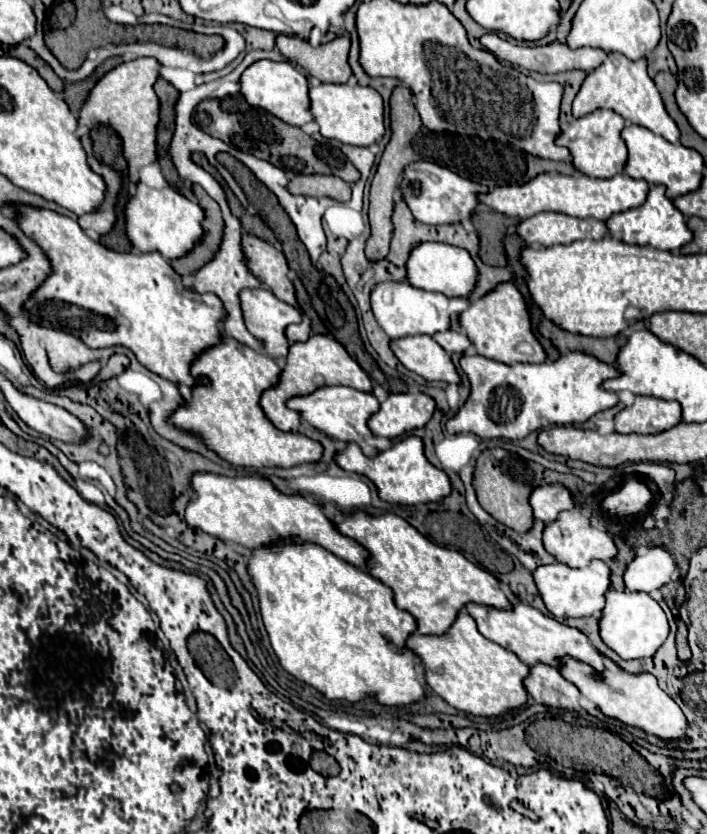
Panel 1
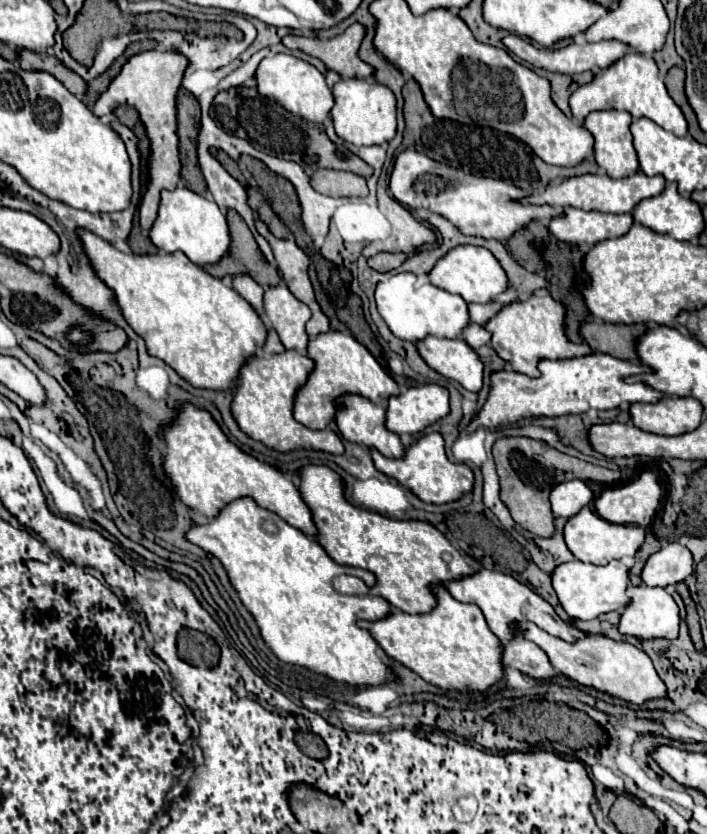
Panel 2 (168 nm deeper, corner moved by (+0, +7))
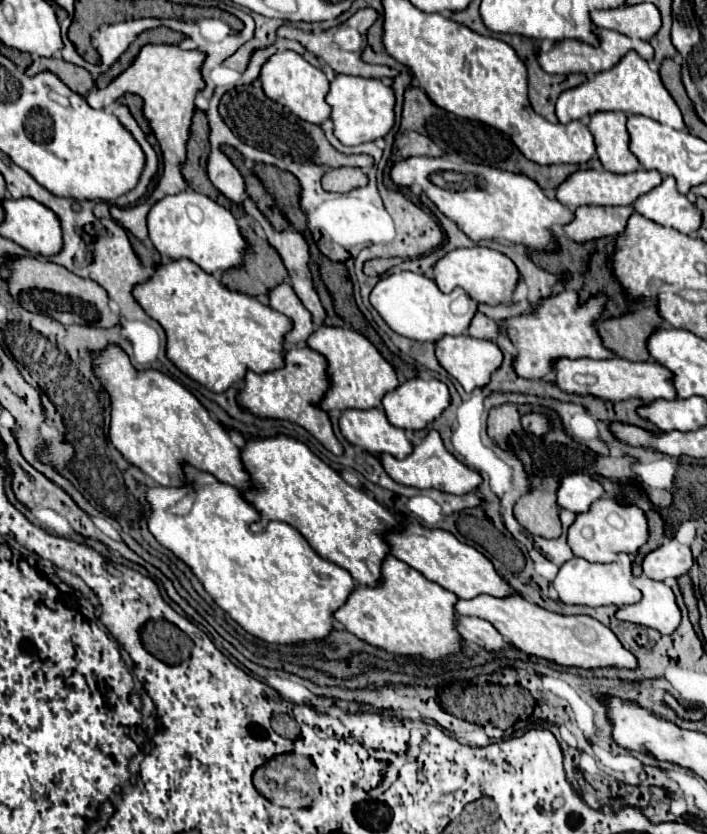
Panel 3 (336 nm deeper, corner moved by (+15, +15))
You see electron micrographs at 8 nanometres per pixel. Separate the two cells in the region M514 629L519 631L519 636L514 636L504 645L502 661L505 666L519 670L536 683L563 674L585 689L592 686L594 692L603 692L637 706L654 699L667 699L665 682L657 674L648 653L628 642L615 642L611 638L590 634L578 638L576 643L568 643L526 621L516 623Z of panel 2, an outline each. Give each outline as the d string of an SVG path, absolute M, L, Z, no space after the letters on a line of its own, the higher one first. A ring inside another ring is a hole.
M526 621L516 623L514 629L517 629L519 635L526 640L537 644L537 647L548 655L556 673L567 676L575 681L574 684L582 685L585 689L592 686L594 692L603 692L637 706L654 701L654 699L667 699L665 682L657 674L648 653L628 642L615 642L611 638L590 634L585 638L578 638L576 643L568 643Z
M521 635L514 636L504 645L502 661L505 666L519 670L536 683L541 683L543 680L547 682L558 674L552 667L548 655L545 655L537 644L526 640Z

